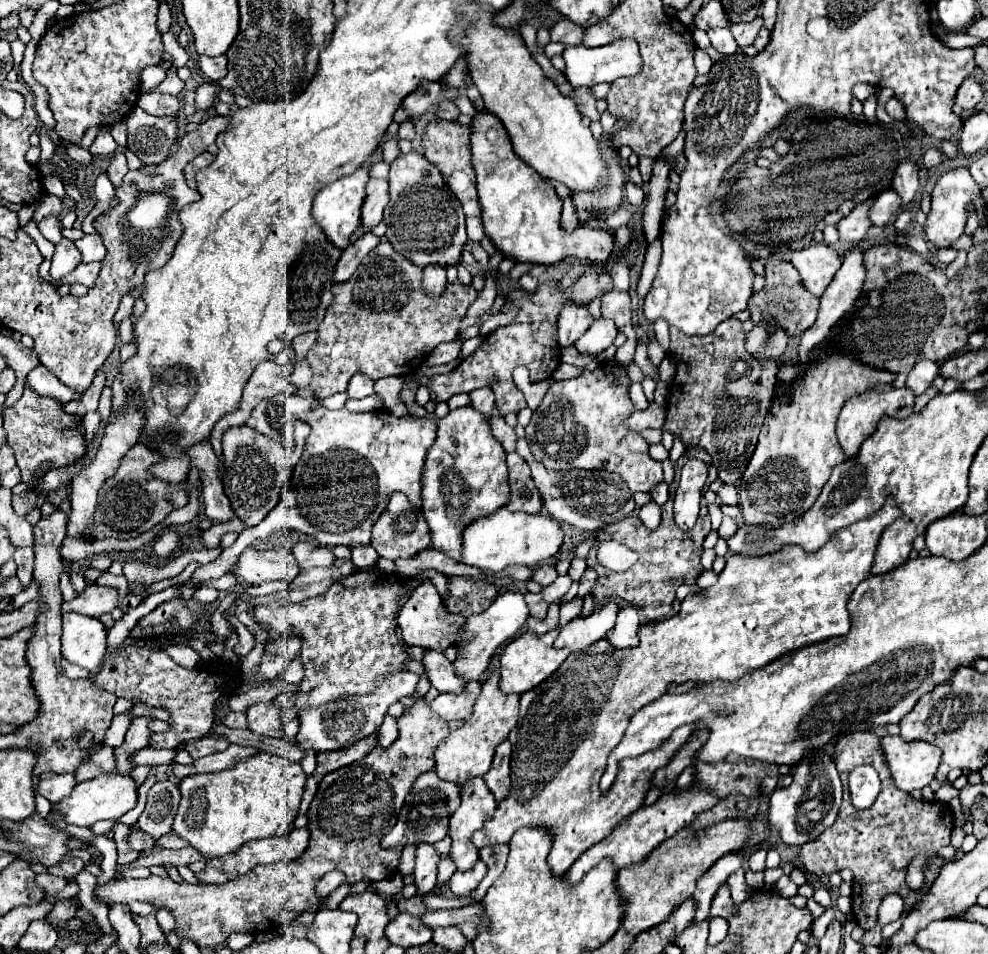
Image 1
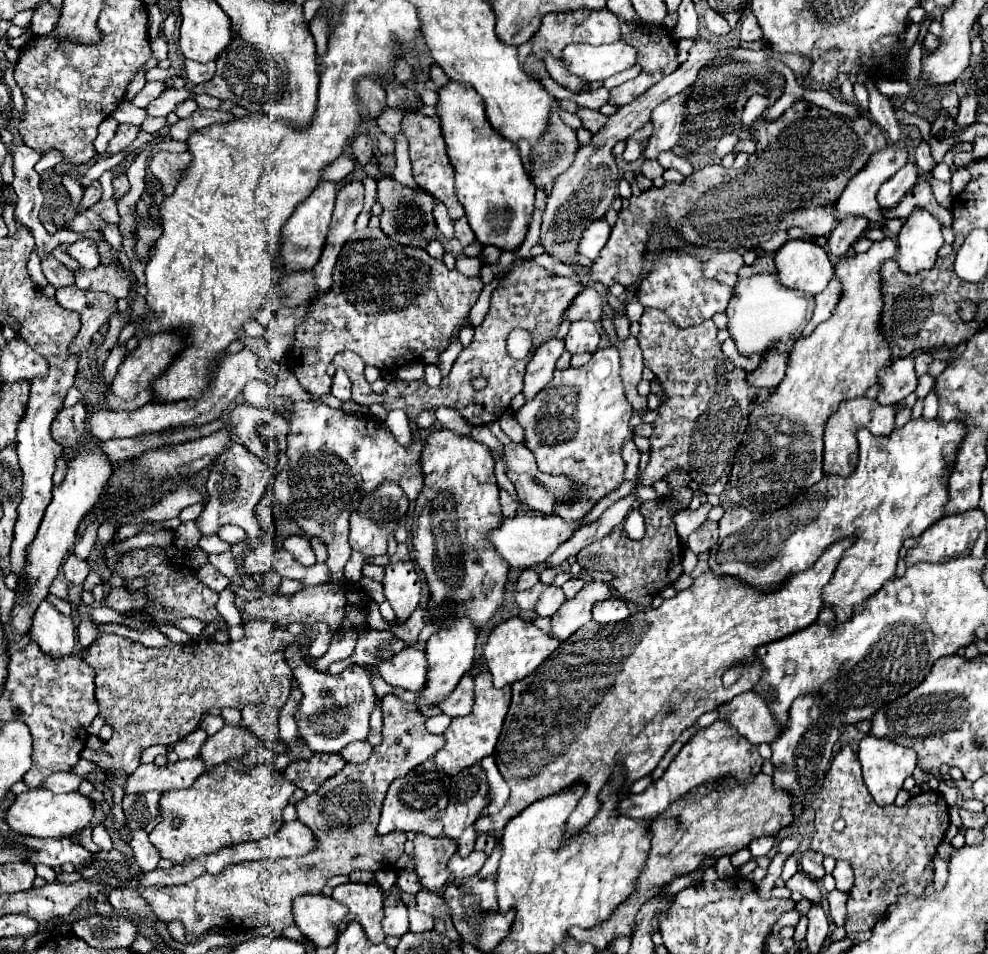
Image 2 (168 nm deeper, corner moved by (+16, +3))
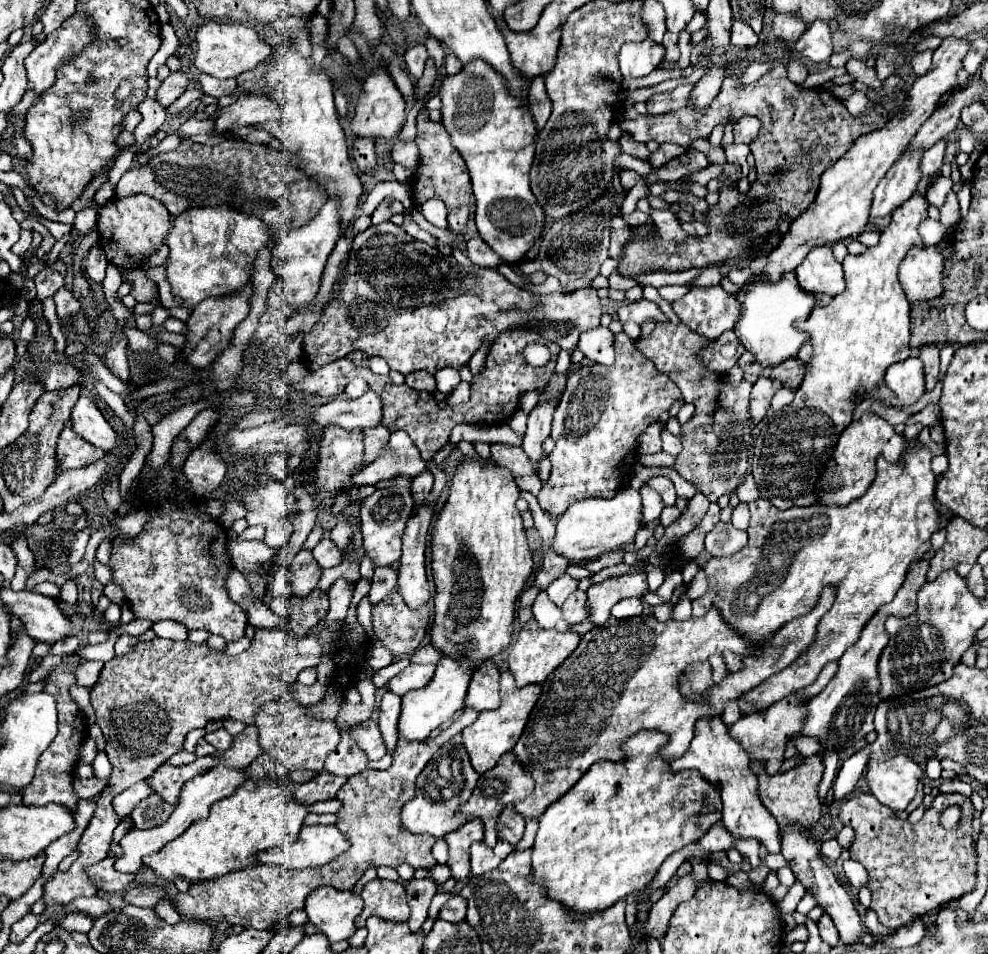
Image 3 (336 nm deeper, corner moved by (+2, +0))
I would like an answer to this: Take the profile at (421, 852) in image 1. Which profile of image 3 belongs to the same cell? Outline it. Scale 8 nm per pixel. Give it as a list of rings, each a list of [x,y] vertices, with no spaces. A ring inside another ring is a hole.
[[[478,817],[470,819],[460,829],[456,829],[444,837],[450,847],[448,867],[456,881],[462,881],[468,877],[468,873],[470,873],[470,845],[474,841],[480,841],[482,837],[484,837],[484,825]]]

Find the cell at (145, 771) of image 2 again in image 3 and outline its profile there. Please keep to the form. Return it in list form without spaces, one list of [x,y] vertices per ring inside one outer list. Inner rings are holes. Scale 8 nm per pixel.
[[[140,781],[138,785],[128,787],[126,791],[122,791],[120,795],[114,797],[114,811],[116,811],[116,815],[120,819],[128,817],[132,813],[132,809],[138,805],[138,801],[148,797],[150,793],[154,793],[154,791],[150,789],[150,785],[146,785],[146,781]]]

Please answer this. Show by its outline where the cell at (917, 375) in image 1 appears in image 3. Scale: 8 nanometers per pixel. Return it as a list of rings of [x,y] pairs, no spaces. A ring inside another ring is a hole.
[[[908,357],[902,363],[890,365],[886,369],[886,383],[904,403],[904,407],[914,405],[924,395],[924,369],[922,361],[916,357]]]

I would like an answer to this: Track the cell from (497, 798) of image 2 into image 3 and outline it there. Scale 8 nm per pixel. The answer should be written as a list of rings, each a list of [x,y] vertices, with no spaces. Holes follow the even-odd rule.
[[[509,805],[503,810],[502,817],[498,817],[496,823],[498,837],[516,845],[523,836],[525,825],[525,820],[514,811],[512,805]]]

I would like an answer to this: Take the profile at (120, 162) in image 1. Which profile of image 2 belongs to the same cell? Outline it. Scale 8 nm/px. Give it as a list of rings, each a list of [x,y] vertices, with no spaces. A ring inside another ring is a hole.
[[[92,182],[92,186],[88,186],[84,190],[84,198],[82,198],[82,208],[86,210],[88,206],[92,206],[94,202],[98,202],[102,196],[102,188],[100,188],[100,182]]]

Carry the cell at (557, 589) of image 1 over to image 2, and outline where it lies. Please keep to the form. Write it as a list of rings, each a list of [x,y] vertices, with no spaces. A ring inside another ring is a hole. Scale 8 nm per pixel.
[[[550,584],[550,586],[546,588],[546,592],[538,598],[536,612],[538,612],[540,616],[552,616],[562,604],[564,604],[564,592],[562,592],[562,588]]]

